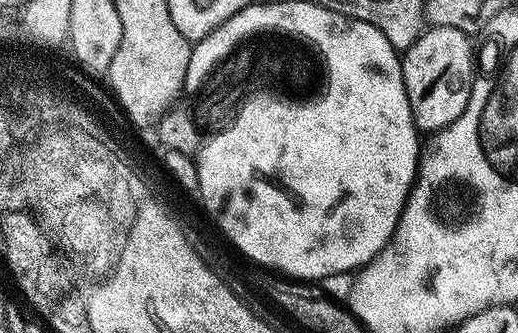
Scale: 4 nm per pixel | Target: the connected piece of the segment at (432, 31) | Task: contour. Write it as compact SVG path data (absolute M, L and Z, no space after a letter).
M427 27L422 37L411 47L405 49L402 61L402 77L408 94L410 109L414 115L415 125L419 129L437 130L447 128L468 106L470 91L476 75L476 52L470 49L471 37L455 28Z

